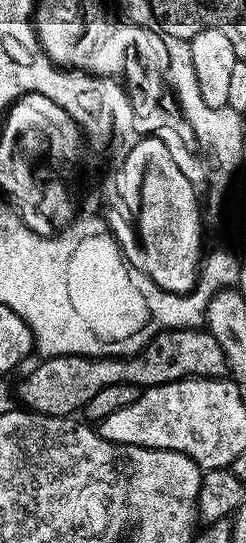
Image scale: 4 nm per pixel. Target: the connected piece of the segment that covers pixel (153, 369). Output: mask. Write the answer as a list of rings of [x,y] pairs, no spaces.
[[[179,328],[161,330],[136,354],[90,358],[88,353],[79,356],[55,356],[38,361],[38,366],[17,386],[17,398],[22,407],[35,414],[67,418],[84,411],[91,400],[110,384],[131,384],[148,388],[178,382],[184,378],[225,378],[229,374],[227,356],[205,328]]]

